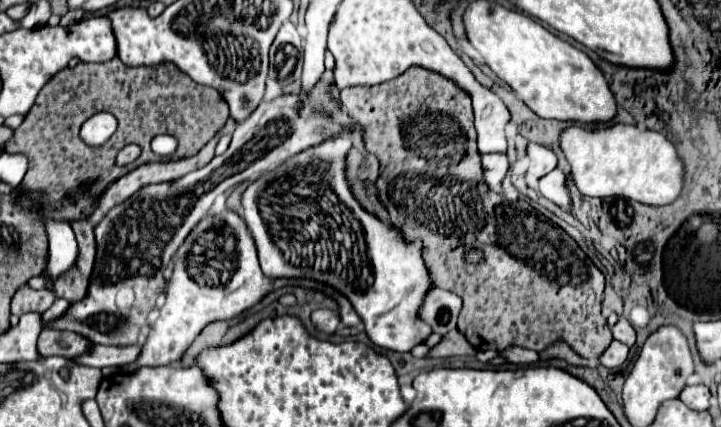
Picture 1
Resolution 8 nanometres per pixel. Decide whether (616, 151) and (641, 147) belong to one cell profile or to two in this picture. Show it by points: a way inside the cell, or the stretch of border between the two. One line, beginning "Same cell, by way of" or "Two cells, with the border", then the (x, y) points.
Same cell, by way of (628, 151)

